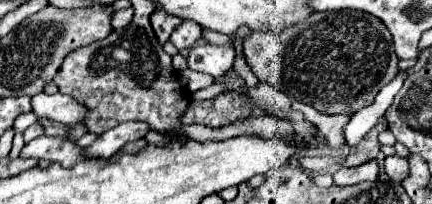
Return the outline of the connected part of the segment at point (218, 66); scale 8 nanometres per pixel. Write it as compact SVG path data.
M207 43L201 47L193 47L187 61L189 61L189 69L199 71L199 73L207 73L217 79L225 71L231 69L231 65L235 61L235 49Z

